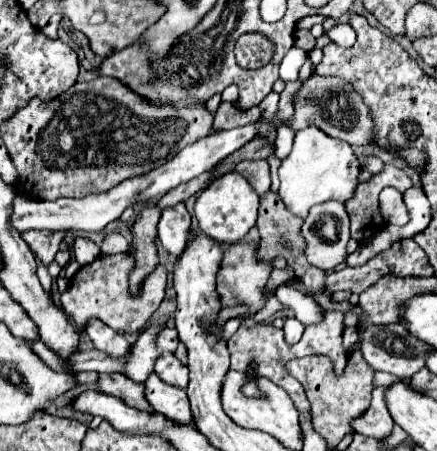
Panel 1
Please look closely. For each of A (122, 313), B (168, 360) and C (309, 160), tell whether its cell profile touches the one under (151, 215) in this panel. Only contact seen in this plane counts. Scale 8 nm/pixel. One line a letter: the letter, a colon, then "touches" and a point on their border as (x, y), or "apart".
A: touches (143, 281)
B: apart
C: apart

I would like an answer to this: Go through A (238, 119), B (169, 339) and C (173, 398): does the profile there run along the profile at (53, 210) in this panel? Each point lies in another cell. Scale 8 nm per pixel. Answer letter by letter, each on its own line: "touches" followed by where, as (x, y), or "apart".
A: touches (243, 125)
B: apart
C: apart

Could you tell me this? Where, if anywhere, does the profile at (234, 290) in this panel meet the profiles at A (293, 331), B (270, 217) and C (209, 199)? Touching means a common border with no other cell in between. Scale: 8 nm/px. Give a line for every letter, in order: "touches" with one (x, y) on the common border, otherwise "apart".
A: apart
B: touches (261, 260)
C: touches (232, 244)

